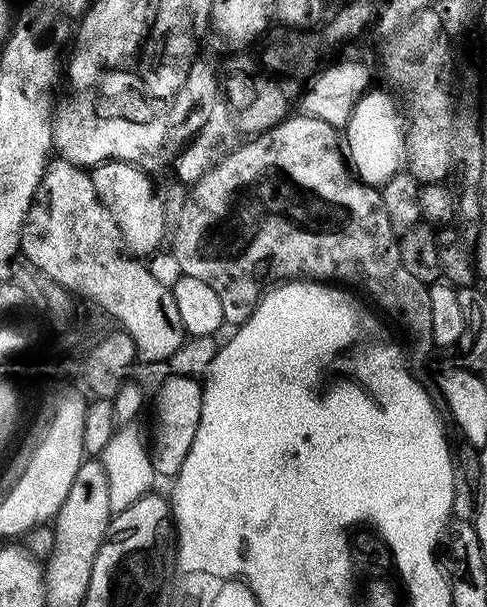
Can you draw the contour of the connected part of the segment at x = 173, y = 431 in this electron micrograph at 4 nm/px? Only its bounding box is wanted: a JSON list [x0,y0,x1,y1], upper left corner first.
[148,375,203,478]

